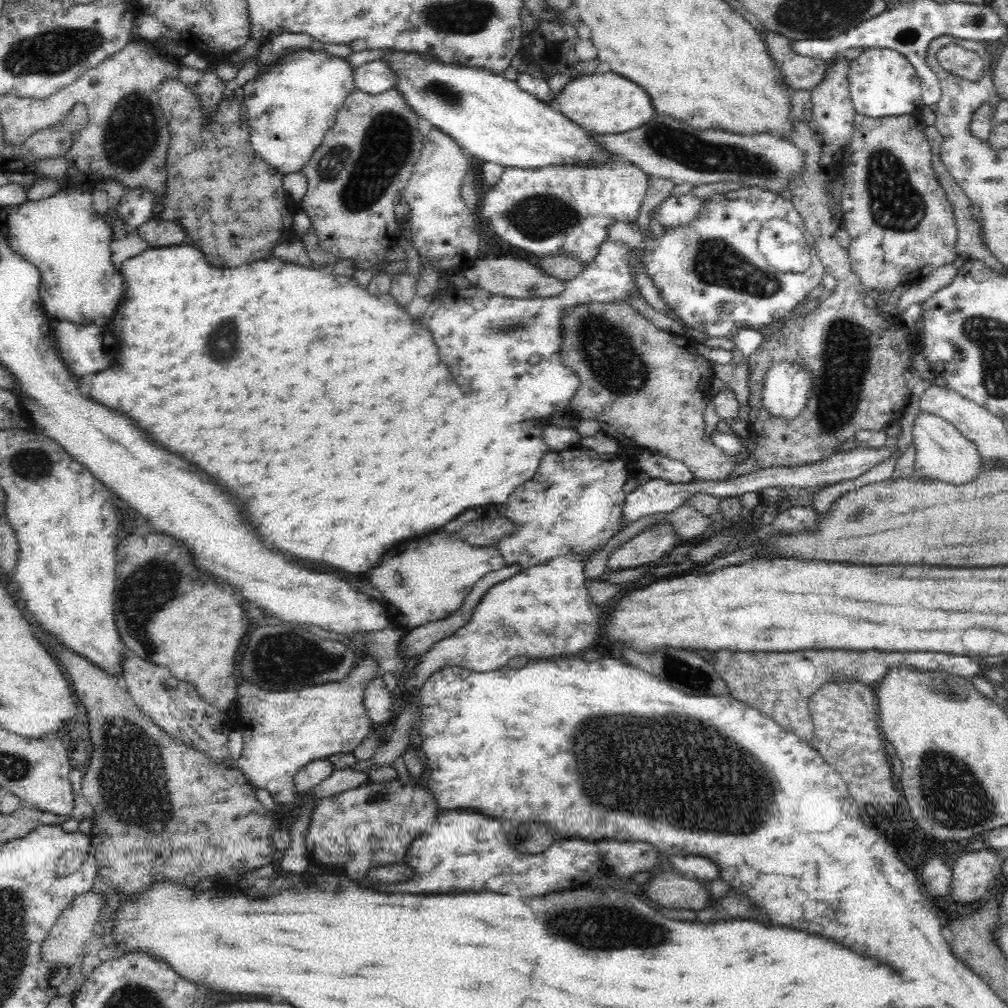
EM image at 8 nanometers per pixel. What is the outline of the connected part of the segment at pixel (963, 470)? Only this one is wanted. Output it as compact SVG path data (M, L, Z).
M920 410L913 421L913 440L916 445L916 460L913 476L918 479L941 480L950 484L972 482L983 472L983 464L976 444L941 416Z

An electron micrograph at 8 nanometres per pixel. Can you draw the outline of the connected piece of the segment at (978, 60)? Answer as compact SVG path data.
M950 43L938 51L937 57L942 68L954 76L974 82L983 77L984 60L973 50Z

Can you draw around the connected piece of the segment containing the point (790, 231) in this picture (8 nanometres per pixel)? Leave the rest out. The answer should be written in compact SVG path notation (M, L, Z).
M772 219L758 233L759 252L780 272L804 272L811 266L811 248L802 232L786 220Z

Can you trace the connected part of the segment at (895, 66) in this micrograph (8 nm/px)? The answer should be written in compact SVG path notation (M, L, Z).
M869 48L850 60L847 82L857 114L870 118L915 114L921 104L921 82L916 69L901 52L891 48Z

